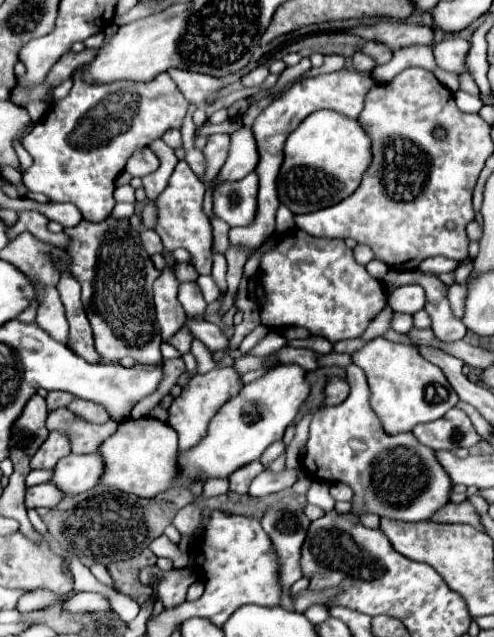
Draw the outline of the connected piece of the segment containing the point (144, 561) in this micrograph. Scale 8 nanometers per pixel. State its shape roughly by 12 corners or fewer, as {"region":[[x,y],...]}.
{"region":[[145,548],[131,560],[109,564],[115,588],[143,604],[153,594],[139,572],[155,564]]}

